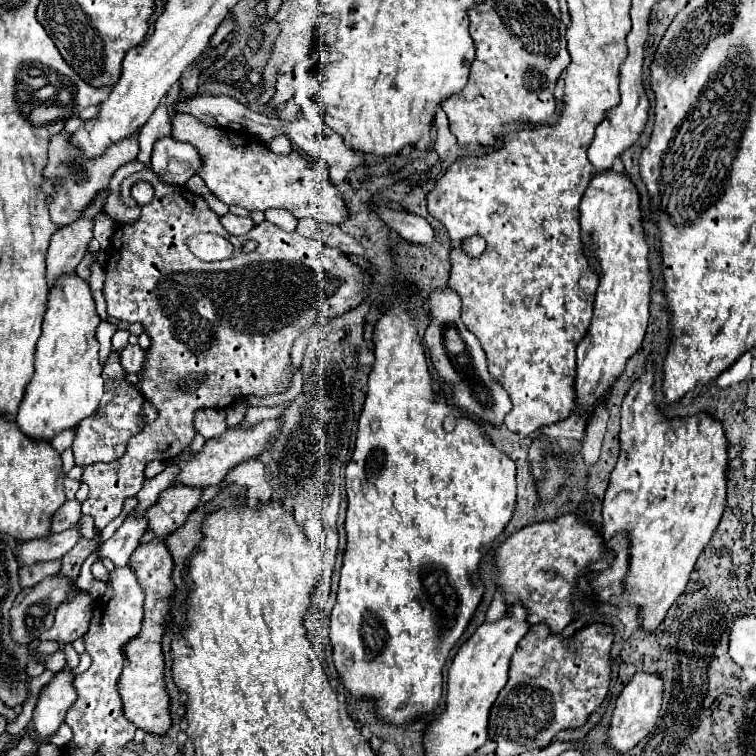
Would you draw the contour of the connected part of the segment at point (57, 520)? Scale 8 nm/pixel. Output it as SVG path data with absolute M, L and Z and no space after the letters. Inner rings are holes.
M72 499L72 501L66 501L54 515L54 521L52 521L52 531L54 533L60 533L64 529L70 529L78 523L80 519L80 501L78 499Z

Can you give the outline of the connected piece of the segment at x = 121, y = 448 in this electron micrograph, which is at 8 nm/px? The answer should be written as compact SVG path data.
M112 353L108 357L108 361L104 363L104 369L102 369L102 377L106 381L106 393L100 401L100 409L96 409L96 413L92 413L92 417L86 417L80 423L80 427L76 427L76 437L72 443L74 459L76 459L76 465L80 465L80 467L86 467L86 465L98 463L98 461L108 463L108 461L122 457L122 453L126 451L128 439L132 435L136 435L138 431L142 431L148 423L152 423L158 417L156 411L152 415L146 415L146 409L150 409L146 405L150 405L150 403L124 377L124 371L120 369L120 353Z

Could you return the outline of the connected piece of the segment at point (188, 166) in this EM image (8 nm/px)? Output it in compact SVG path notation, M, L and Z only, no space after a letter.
M164 137L154 143L152 171L172 185L184 185L202 165L200 153L188 143L180 143L174 137Z

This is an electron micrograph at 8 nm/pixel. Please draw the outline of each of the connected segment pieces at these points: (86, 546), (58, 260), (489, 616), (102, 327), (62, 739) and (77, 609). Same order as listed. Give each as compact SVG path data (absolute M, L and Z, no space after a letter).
M80 539L80 541L72 547L72 551L62 557L62 569L60 569L60 573L68 575L68 577L72 577L72 581L76 581L76 579L78 579L78 573L80 573L80 565L82 565L82 563L86 561L86 557L96 549L96 545L98 545L98 539L94 539L94 541Z
M110 189L108 193L104 193L104 197L100 197L100 201L92 201L92 205L84 209L84 215L80 217L80 221L66 225L52 237L48 259L46 259L46 265L48 265L46 279L50 287L56 283L60 275L74 273L76 265L86 255L86 247L92 239L92 219L96 219L96 213L104 211L104 203L108 195L110 195Z
M496 593L496 595L494 595L492 605L490 605L488 613L486 613L486 621L496 621L496 619L500 619L504 613L506 613L506 607L504 607L504 597L500 597L500 593Z
M100 321L96 331L96 341L100 343L100 363L106 361L106 357L112 351L112 335L116 333L116 325L110 321Z
M62 723L62 725L60 725L60 729L58 729L58 731L54 734L54 737L50 739L50 743L58 747L63 747L71 741L72 737L72 729L70 729L66 723Z
M78 591L70 601L56 609L56 621L52 629L44 631L40 639L54 639L62 643L72 643L76 637L88 631L88 621L92 617L92 597L86 591Z

